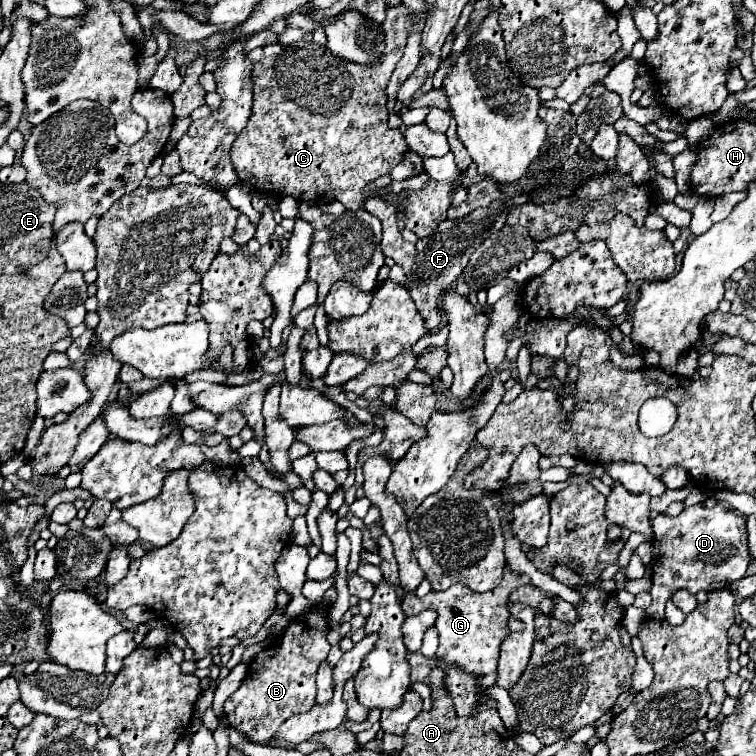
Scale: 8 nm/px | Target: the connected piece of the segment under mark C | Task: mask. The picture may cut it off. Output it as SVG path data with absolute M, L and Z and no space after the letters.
M405 6L387 8L387 20L383 22L385 50L383 56L379 58L377 68L375 64L367 68L367 64L351 64L349 60L339 60L339 56L335 56L331 50L311 40L299 40L291 46L283 44L265 46L263 58L255 62L253 68L255 82L253 114L231 146L231 162L235 166L239 180L243 184L253 186L257 192L273 198L293 196L297 202L307 200L313 204L333 198L339 200L347 210L359 210L361 204L373 198L373 192L377 192L377 198L385 198L389 200L389 204L397 208L397 228L403 230L405 222L401 218L399 196L389 192L387 186L373 188L369 192L365 192L365 188L373 180L391 172L409 152L407 142L403 140L399 128L391 128L387 122L389 112L385 106L387 104L385 88L389 84L391 72L395 70L397 62L403 56L411 24L413 22Z

